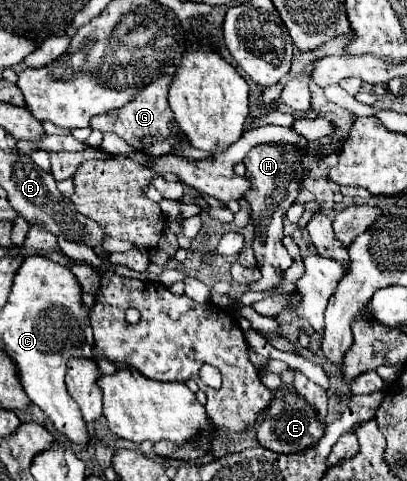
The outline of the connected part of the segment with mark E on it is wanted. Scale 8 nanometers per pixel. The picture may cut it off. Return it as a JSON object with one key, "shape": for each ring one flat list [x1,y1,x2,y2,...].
{"shape":[[282,384,278,390,274,390,274,402,270,402,270,408,266,408,264,420,256,430,256,440,260,446,264,446,272,452,298,454,298,452,314,446,314,442,318,442,318,438,322,438,322,434,324,434,324,422,320,422,316,408,310,406,288,384]]}

